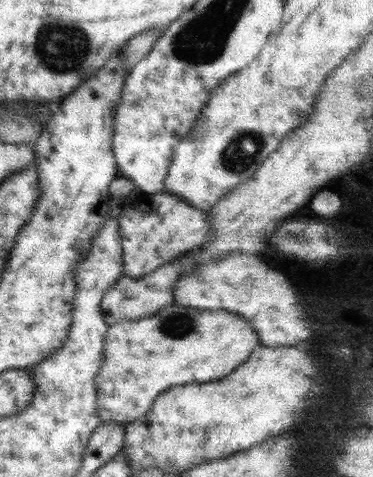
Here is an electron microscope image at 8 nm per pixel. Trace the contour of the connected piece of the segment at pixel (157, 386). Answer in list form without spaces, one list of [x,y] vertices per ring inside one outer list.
[[[176,305],[146,318],[116,321],[109,326],[104,341],[104,361],[95,379],[96,416],[100,423],[112,422],[119,427],[144,418],[152,410],[158,394],[170,387],[214,382],[230,375],[260,345],[252,325],[236,315],[223,310],[196,310]]]

